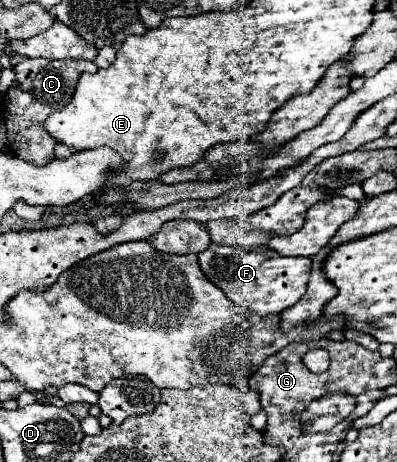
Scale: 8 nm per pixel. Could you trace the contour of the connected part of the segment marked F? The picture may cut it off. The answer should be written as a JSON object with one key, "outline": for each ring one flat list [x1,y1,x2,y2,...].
{"outline":[[210,243,210,247,198,255,204,275,226,293,230,301,242,309,250,309,258,315,278,315,292,307,306,293,306,281,310,279,312,259,308,257,282,257,268,245,258,247,226,247]]}

